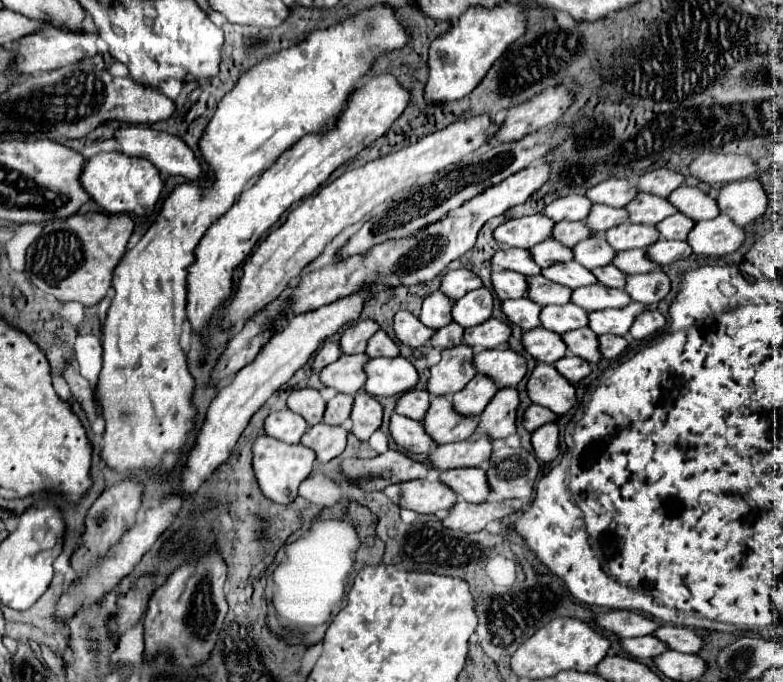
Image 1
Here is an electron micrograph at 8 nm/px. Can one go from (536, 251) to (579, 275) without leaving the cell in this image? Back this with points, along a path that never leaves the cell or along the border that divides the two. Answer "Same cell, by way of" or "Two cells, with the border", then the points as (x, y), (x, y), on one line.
Two cells, with the border (542, 269), (548, 268), (549, 266), (552, 266), (556, 263), (570, 262), (574, 259)

